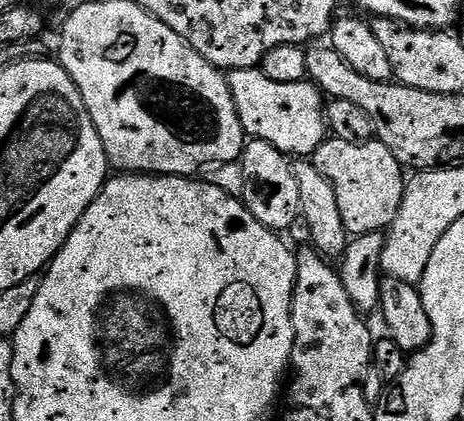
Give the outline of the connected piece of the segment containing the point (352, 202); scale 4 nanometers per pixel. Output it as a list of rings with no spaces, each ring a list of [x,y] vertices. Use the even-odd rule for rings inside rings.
[[[327,138],[314,152],[312,159],[316,170],[320,170],[320,174],[332,182],[340,215],[351,237],[387,231],[400,210],[407,183],[402,164],[392,158],[392,150],[388,150],[388,146],[376,138],[363,144]]]

